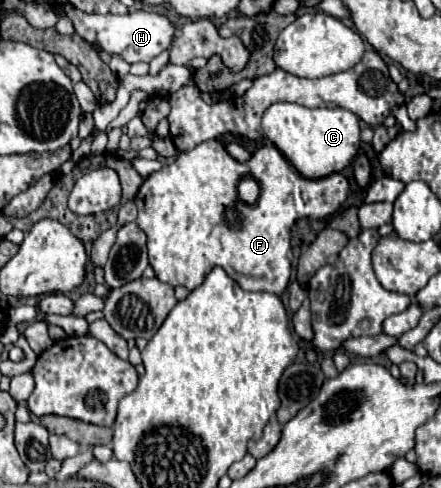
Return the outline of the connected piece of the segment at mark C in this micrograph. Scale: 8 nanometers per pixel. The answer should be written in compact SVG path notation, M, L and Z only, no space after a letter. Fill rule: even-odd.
M277 102L263 114L263 132L305 178L323 178L341 172L351 164L361 144L359 118L345 108L311 110L291 102Z

